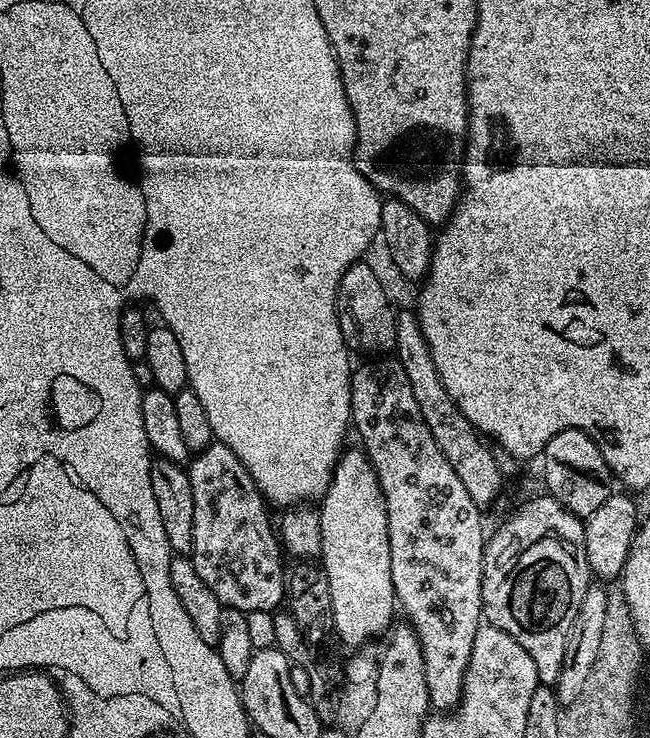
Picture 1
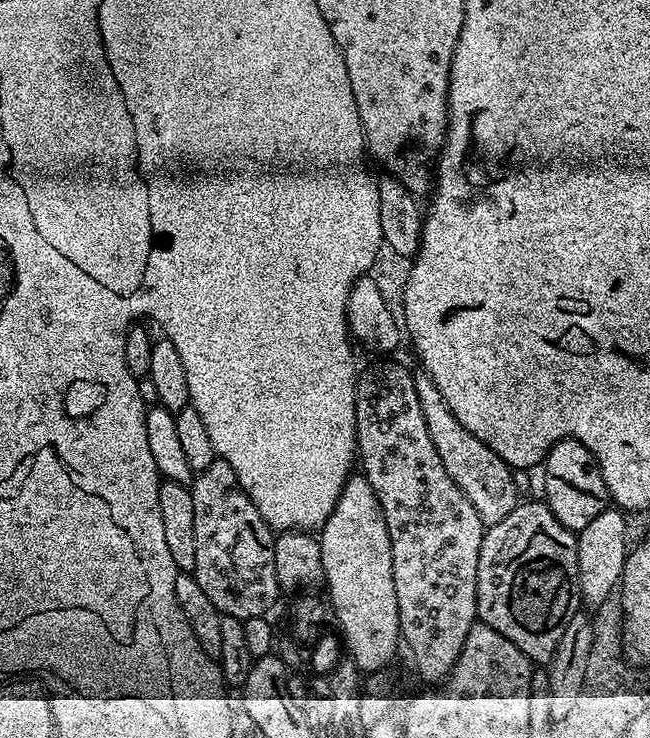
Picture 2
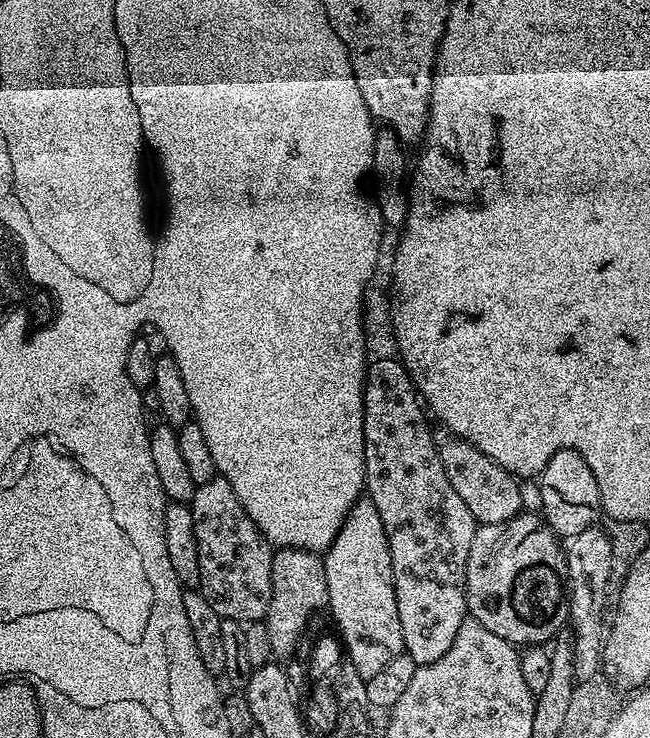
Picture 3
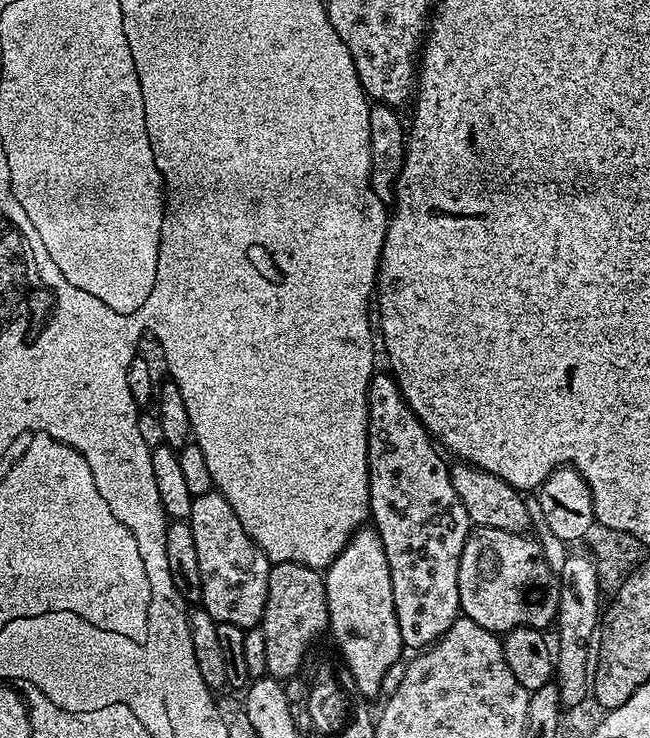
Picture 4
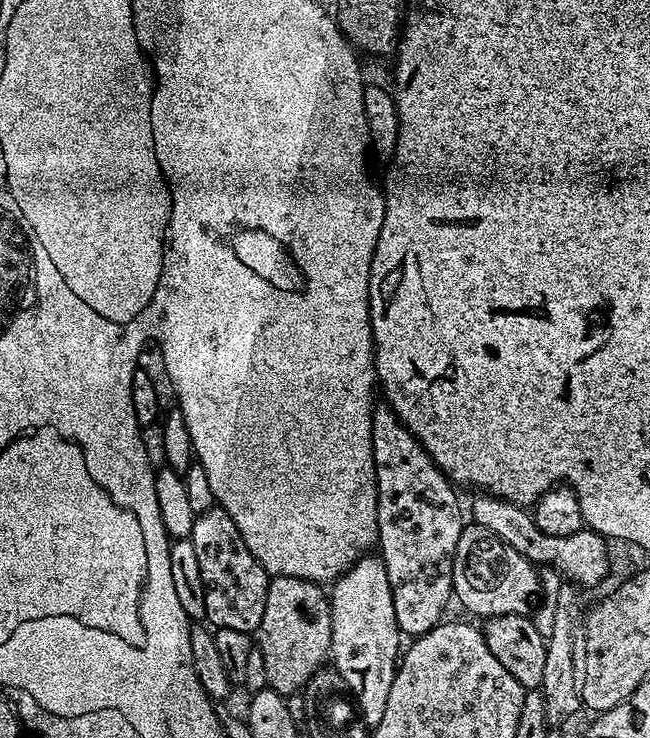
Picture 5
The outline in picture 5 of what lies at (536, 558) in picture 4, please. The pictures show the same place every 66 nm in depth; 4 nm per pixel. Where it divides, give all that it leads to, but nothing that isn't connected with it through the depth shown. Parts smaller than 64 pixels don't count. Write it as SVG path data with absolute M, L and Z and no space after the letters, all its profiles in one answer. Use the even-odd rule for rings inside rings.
M475 522L469 523L462 530L458 538L458 546L454 550L454 578L452 579L452 590L455 599L468 612L473 612L481 618L514 614L527 616L532 612L532 603L540 596L540 576L537 565L531 564L525 556L514 546L506 546L498 534L490 534L486 526L478 526Z

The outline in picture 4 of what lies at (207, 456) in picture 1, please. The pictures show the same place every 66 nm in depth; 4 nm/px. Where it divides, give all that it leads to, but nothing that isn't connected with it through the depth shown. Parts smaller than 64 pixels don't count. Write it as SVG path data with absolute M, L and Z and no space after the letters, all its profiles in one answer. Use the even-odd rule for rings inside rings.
M211 491L195 497L187 524L193 530L201 574L199 603L217 624L229 624L242 629L254 628L264 618L268 597L268 575L272 569L268 555L258 547L254 538L242 530L238 514L221 492Z

